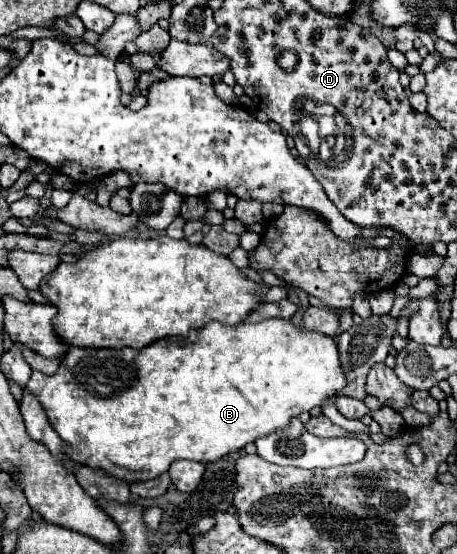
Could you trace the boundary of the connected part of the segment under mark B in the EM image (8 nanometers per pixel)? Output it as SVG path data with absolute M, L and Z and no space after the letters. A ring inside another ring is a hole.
M265 319L261 323L247 323L247 325L239 323L233 327L211 321L201 331L191 331L191 335L187 335L187 339L183 339L183 343L179 343L179 341L173 343L173 339L167 337L167 339L159 339L139 351L131 349L131 347L123 347L123 349L71 347L69 353L61 359L59 371L55 375L45 375L45 373L33 371L31 379L27 383L27 389L39 397L51 425L55 427L55 431L59 433L63 443L67 443L65 453L71 455L71 459L75 459L81 465L87 465L91 469L103 469L103 471L107 471L107 475L111 475L115 479L121 479L127 483L137 483L137 481L157 479L177 459L189 459L189 461L201 461L201 463L217 461L217 459L245 447L247 443L253 443L255 439L265 437L271 431L287 425L291 417L297 417L303 411L311 411L313 407L321 407L323 399L335 397L337 391L345 387L345 383L347 381L345 381L345 375L343 375L343 369L339 363L337 343L333 337L327 337L317 331L303 331L303 327L295 327L291 319Z

